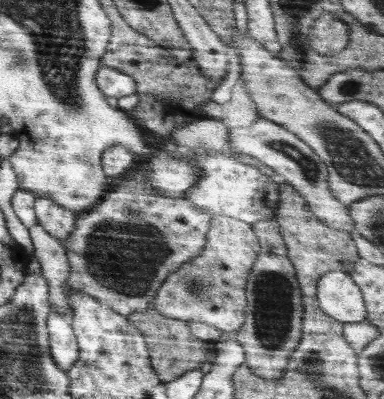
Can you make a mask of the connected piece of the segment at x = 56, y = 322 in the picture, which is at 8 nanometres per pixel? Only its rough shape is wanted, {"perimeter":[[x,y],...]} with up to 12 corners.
{"perimeter":[[49,315],[50,352],[68,370],[78,343],[66,316]]}

